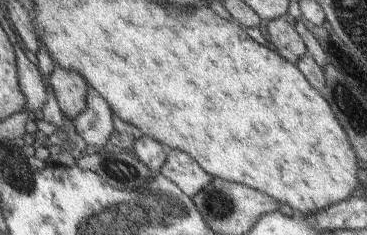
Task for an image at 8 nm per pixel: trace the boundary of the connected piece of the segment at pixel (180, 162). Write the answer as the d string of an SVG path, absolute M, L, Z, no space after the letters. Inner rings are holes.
M166 149L166 159L159 169L159 173L171 180L189 198L194 197L212 181L206 173L186 152L182 150Z

